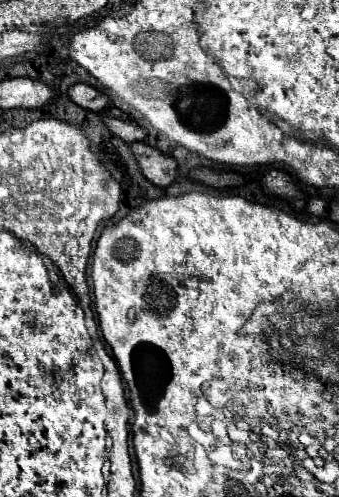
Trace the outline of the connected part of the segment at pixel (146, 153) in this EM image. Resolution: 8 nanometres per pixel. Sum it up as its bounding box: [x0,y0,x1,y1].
[131,142,177,188]

